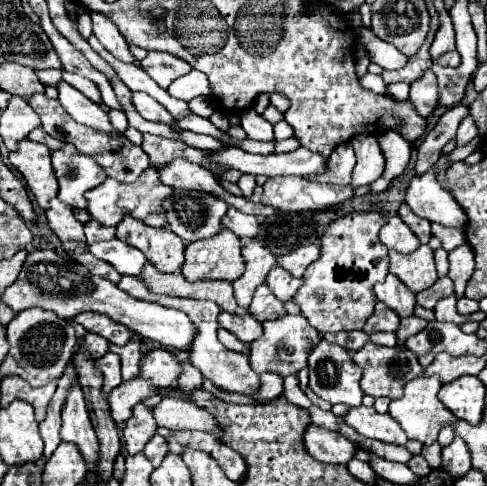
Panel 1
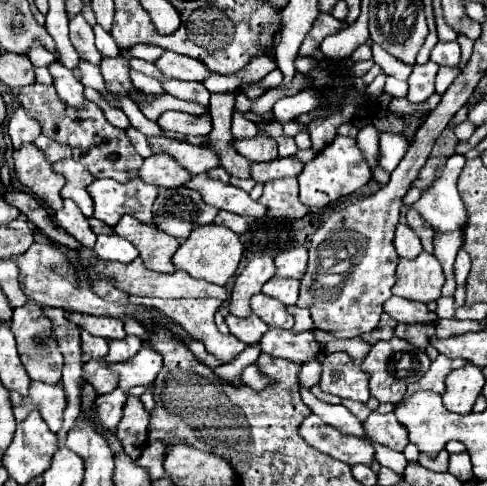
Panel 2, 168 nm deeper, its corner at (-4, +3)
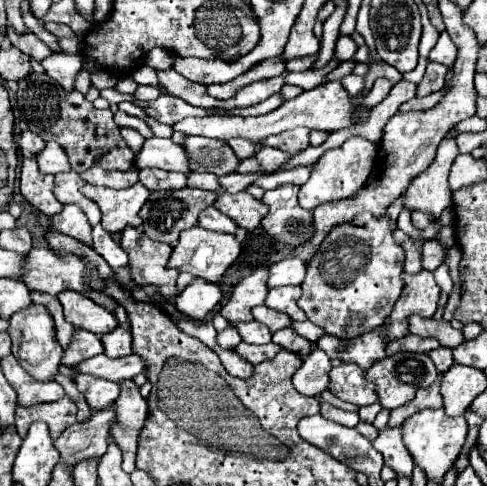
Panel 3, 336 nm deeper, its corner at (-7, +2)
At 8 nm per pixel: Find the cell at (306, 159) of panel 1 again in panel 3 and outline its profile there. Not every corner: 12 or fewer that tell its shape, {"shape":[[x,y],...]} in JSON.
{"shape":[[155,135],[135,157],[139,169],[191,173],[185,147]]}

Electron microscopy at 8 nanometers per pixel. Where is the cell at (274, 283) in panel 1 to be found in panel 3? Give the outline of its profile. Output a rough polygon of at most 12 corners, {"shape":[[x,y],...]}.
{"shape":[[299,287],[269,289],[265,305],[295,321],[307,317],[297,305]]}

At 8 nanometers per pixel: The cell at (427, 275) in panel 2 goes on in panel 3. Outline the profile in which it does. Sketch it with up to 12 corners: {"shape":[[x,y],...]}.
{"shape":[[403,273],[389,315],[391,337],[409,333],[407,317],[433,317],[441,295],[433,273]]}

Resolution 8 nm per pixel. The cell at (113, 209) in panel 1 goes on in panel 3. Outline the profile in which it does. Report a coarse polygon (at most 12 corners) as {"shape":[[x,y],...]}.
{"shape":[[141,183],[127,189],[85,185],[109,233],[139,227],[149,199]]}

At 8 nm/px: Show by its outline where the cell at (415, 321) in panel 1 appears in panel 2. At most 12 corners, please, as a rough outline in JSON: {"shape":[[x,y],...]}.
{"shape":[[398,324],[394,336],[426,348],[436,338],[432,324]]}

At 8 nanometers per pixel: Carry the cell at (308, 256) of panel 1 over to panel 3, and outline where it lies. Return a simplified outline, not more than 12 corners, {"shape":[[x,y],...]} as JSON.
{"shape":[[301,257],[273,263],[267,287],[301,285],[307,263]]}

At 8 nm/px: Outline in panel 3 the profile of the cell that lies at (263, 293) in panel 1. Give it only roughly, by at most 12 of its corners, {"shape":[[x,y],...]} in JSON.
{"shape":[[267,305],[255,307],[255,321],[273,333],[291,325],[289,315]]}

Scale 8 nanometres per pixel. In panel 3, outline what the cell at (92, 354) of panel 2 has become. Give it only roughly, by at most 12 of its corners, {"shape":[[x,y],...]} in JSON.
{"shape":[[77,329],[63,363],[77,367],[81,361],[103,353],[99,335]]}

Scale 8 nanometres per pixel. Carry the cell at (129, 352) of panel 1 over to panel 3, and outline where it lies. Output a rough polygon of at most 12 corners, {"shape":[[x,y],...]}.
{"shape":[[121,325],[101,335],[107,357],[133,353],[131,333]]}

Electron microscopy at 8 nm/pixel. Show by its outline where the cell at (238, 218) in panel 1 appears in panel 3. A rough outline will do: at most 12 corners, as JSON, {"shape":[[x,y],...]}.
{"shape":[[213,205],[201,213],[199,225],[209,231],[235,233],[237,223]]}

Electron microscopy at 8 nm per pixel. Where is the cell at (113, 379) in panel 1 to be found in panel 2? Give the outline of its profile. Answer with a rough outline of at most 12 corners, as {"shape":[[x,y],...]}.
{"shape":[[100,360],[84,364],[84,380],[96,394],[118,386],[118,376]]}

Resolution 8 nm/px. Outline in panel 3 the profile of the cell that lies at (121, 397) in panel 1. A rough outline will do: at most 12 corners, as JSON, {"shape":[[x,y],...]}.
{"shape":[[113,405],[69,425],[55,441],[69,467],[101,457],[115,421]]}

